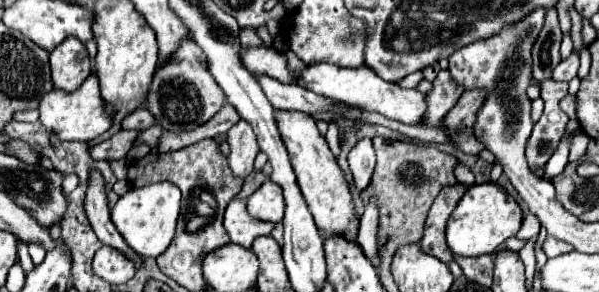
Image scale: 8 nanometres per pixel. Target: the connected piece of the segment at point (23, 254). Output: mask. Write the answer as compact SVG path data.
M22 244L17 250L17 255L20 260L22 269L26 274L28 274L35 267L34 263L32 263L27 246L27 244Z

